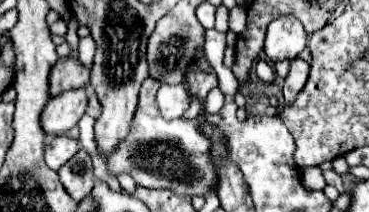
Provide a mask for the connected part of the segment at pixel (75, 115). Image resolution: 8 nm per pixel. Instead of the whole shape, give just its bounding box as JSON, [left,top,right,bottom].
[40,89,88,135]

